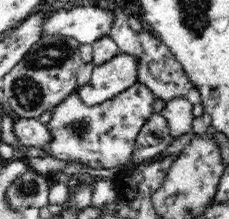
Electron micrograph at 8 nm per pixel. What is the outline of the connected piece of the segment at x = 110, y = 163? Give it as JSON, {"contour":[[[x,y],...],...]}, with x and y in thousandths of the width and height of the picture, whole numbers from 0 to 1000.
{"contour":[[[603,379],[568,411],[524,425],[515,443],[498,443],[476,461],[384,479],[367,466],[367,447],[349,438],[349,406],[336,402],[301,443],[279,443],[236,493],[210,502],[227,516],[218,562],[201,571],[210,603],[218,603],[218,639],[183,653],[183,662],[157,662],[157,671],[179,676],[227,726],[253,726],[271,744],[332,744],[332,753],[358,753],[358,763],[410,772],[410,781],[437,781],[437,772],[524,776],[533,763],[585,744],[581,699],[594,671],[594,639],[646,543],[672,521],[664,475],[677,452],[672,425],[646,393]]]}

